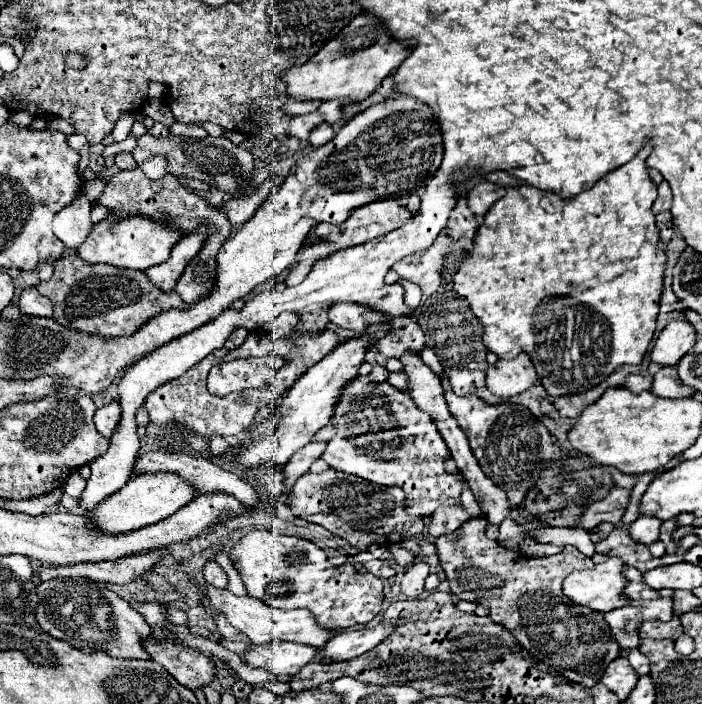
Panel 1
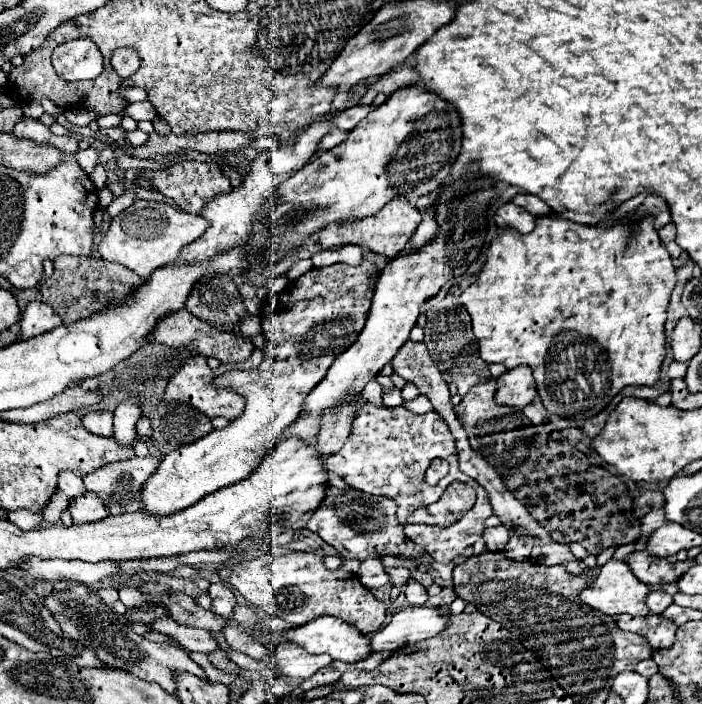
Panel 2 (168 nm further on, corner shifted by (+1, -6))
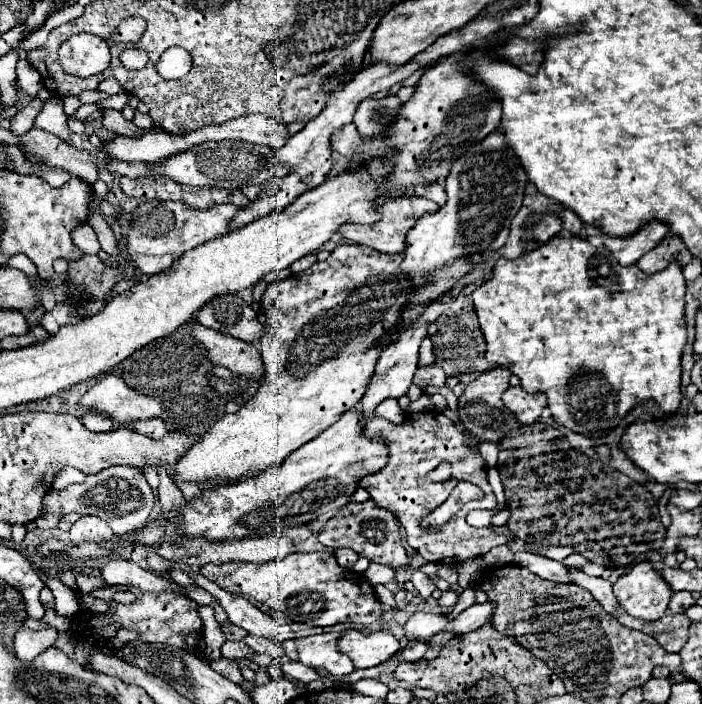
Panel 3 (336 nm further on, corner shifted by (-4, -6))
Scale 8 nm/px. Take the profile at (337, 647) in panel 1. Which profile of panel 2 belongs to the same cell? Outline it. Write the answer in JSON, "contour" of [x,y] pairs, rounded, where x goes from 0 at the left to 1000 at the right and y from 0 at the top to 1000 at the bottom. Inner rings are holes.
{"contour":[[[580,862],[560,874],[548,893],[528,902],[528,922],[537,928],[560,928],[580,913],[620,905],[637,888],[640,879],[623,862]]]}

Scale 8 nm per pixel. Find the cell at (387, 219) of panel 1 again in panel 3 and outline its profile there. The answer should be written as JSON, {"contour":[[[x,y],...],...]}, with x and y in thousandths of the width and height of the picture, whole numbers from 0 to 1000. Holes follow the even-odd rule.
{"contour":[[[564,280],[564,283],[553,283],[547,291],[541,291],[536,297],[541,303],[541,314],[530,317],[530,320],[510,320],[510,317],[490,317],[481,328],[484,334],[499,342],[499,345],[507,345],[507,348],[521,348],[521,351],[530,351],[541,359],[573,359],[575,357],[575,339],[578,339],[578,331],[593,320],[593,314],[604,305],[604,303],[615,303],[615,300],[624,300],[624,291],[604,283],[604,280]]]}

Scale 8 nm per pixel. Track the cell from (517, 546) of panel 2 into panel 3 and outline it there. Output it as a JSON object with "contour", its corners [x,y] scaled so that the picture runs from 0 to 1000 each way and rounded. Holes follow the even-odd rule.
{"contour":[[[735,783],[732,800],[741,803],[741,805],[749,805],[758,814],[764,814],[775,822],[783,822],[783,825],[806,825],[806,828],[812,825],[806,820],[806,805],[798,797],[781,794],[775,788],[764,788],[764,786],[755,786],[755,783]]]}

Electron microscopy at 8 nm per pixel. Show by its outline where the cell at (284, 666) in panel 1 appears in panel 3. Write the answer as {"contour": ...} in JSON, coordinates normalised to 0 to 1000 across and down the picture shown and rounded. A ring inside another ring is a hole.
{"contour":[[[459,899],[425,908],[425,939],[444,950],[464,950],[473,964],[504,953],[501,939],[490,928],[479,925],[479,908],[481,899]]]}

